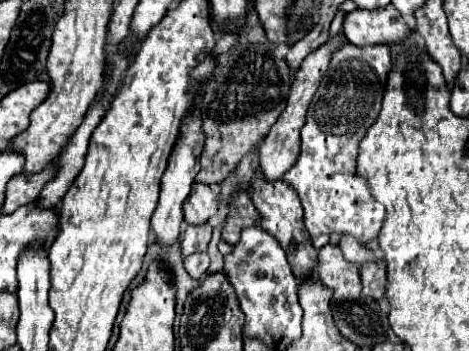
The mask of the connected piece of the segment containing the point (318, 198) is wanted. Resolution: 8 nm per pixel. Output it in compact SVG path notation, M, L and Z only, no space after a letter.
M379 43L375 47L359 47L349 53L341 49L341 53L335 51L331 55L327 73L323 75L321 85L307 109L307 121L301 127L301 155L297 163L283 175L283 179L293 185L293 189L297 191L303 203L303 209L305 209L303 223L311 237L317 237L321 233L331 235L333 231L337 231L339 235L349 233L359 243L365 243L369 239L375 239L381 229L381 223L385 219L385 209L381 207L381 203L375 201L365 179L353 177L353 173L355 173L355 159L357 159L357 141L365 137L367 127L373 125L373 121L381 111L385 77L389 71L391 71L391 53L387 43Z

